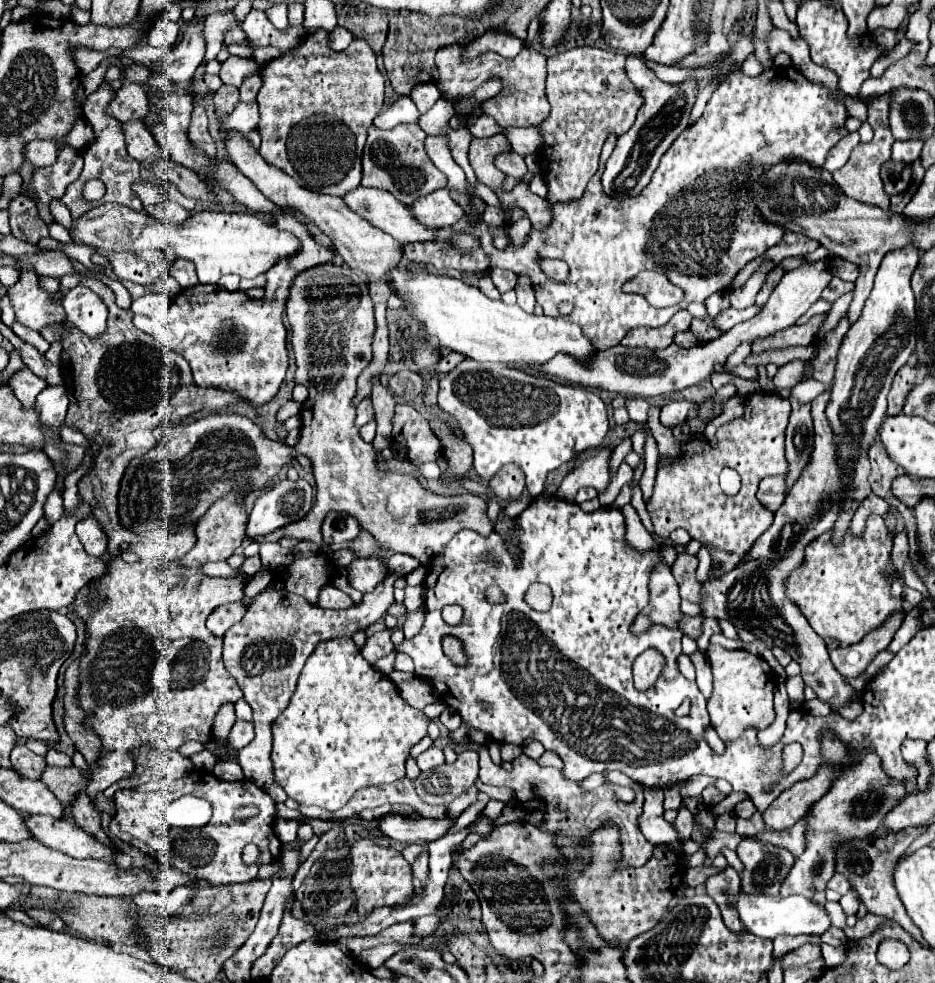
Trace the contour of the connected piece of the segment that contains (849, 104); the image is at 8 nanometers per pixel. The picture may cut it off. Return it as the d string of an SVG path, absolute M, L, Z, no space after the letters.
M841 95L838 100L845 104L851 117L857 118L862 122L867 120L867 108L861 99Z

